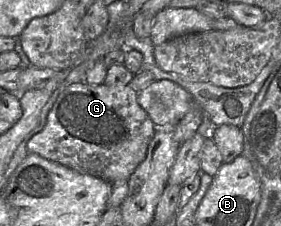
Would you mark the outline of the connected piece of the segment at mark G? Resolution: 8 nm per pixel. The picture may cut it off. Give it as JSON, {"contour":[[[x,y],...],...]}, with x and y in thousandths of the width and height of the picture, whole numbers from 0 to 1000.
{"contour":[[[246,376],[206,425],[153,571],[100,624],[100,673],[399,814],[456,796],[520,699],[555,580],[491,451],[491,412],[463,376]]]}

